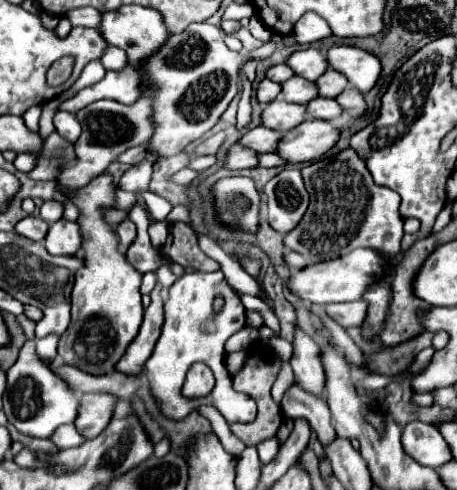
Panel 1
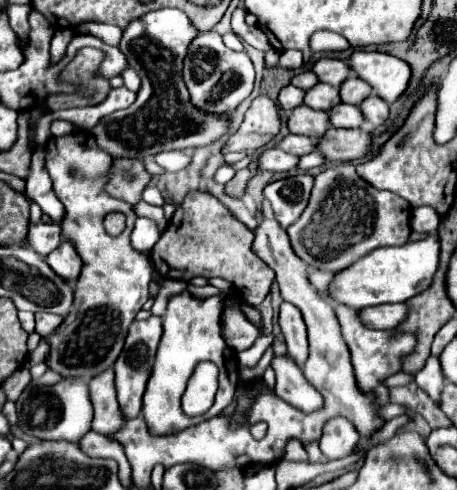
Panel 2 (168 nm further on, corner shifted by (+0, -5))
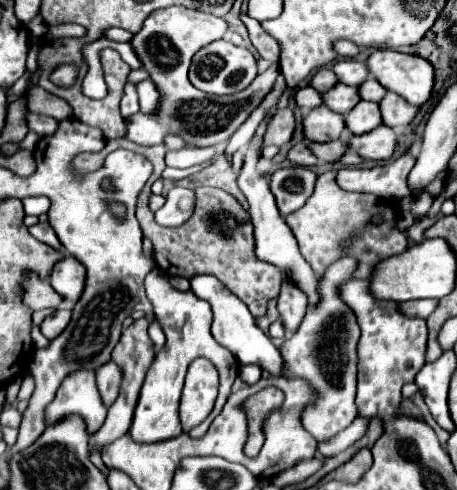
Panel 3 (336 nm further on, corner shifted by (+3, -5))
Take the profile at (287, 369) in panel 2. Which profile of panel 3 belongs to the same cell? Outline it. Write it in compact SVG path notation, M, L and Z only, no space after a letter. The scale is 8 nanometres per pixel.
M193 276L189 282L191 290L199 298L207 300L213 308L213 338L229 352L233 352L241 364L259 364L271 376L283 376L285 360L281 352L273 346L271 338L265 336L263 330L255 324L255 318L249 314L249 308L235 294L231 294L215 276Z

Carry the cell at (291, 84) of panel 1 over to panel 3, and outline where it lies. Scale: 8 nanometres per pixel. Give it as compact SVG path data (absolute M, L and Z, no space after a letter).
M337 84L329 92L323 92L321 96L323 96L323 104L337 114L347 114L349 108L353 108L359 102L357 88L345 84Z

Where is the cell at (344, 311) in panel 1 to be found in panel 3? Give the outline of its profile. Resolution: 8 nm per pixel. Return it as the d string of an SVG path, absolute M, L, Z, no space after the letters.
M407 300L397 304L397 310L403 316L413 316L413 318L427 318L437 306L437 300Z

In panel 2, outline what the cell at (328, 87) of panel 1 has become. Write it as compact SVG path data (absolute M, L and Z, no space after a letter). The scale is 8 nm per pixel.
M352 74L342 86L340 86L340 98L342 102L348 102L348 104L360 104L364 102L368 96L372 94L372 88L360 80L356 74Z

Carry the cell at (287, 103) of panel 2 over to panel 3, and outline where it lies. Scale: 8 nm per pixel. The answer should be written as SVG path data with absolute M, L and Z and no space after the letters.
M305 86L295 92L295 102L301 108L301 112L307 114L309 110L313 110L315 106L321 104L321 94L317 90L313 90L311 86Z

